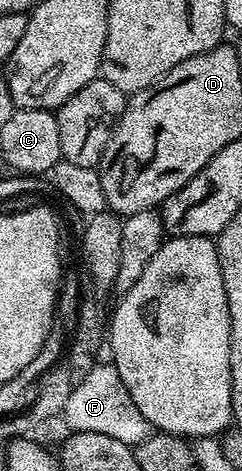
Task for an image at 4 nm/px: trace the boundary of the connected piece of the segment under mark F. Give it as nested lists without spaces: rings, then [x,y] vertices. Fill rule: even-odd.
[[[96,364],[73,388],[69,400],[61,415],[61,422],[64,422],[71,432],[99,432],[101,436],[113,436],[113,440],[121,440],[121,444],[129,447],[139,446],[153,433],[153,428],[145,416],[141,416],[141,408],[133,404],[133,396],[129,396],[129,388],[121,380],[117,368],[113,364]]]

